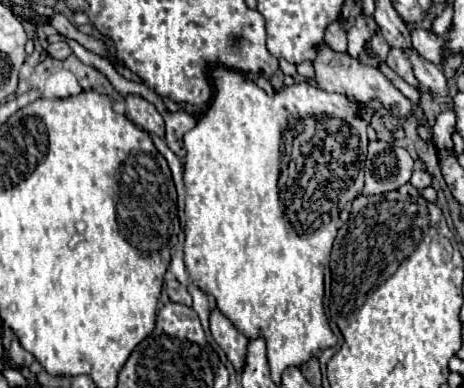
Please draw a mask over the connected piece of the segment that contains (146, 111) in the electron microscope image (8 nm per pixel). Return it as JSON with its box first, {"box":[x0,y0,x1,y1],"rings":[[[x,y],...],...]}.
{"box":[125,94,165,138],"rings":[[[127,94],[125,102],[127,102],[127,112],[125,114],[137,126],[141,126],[147,132],[155,132],[157,136],[163,138],[163,134],[165,134],[163,118],[161,118],[161,114],[157,112],[157,108],[151,102],[147,102],[145,98],[141,98],[137,94]]]}

